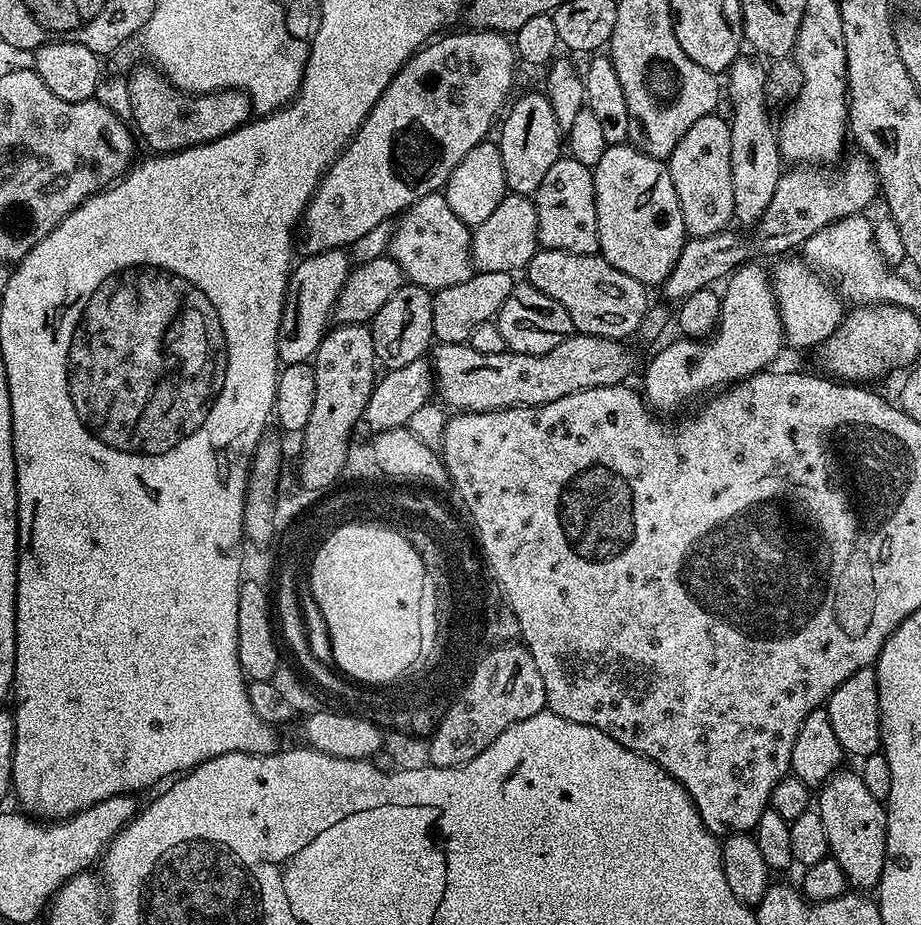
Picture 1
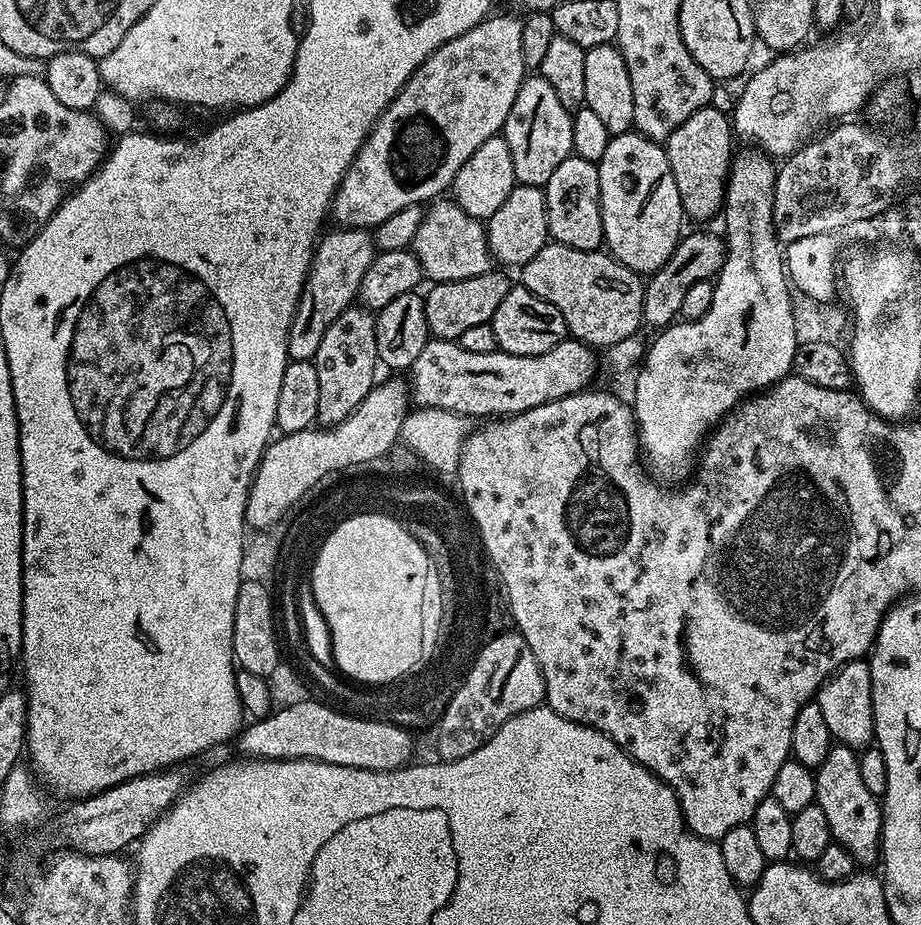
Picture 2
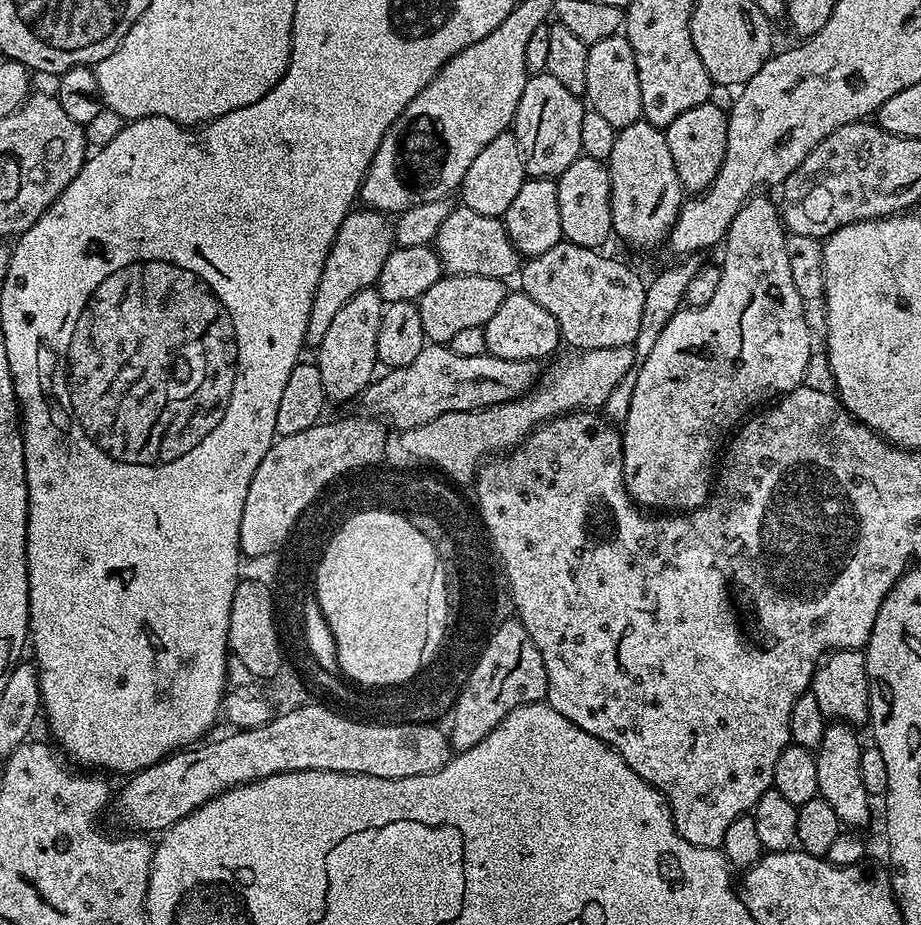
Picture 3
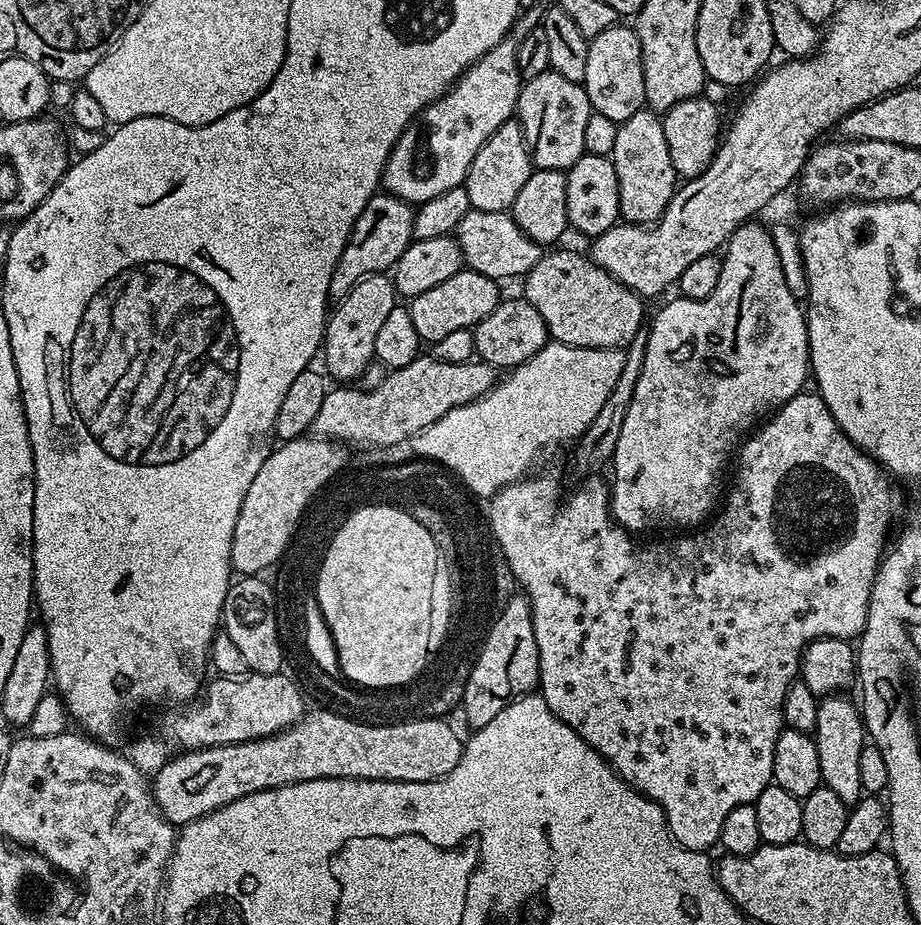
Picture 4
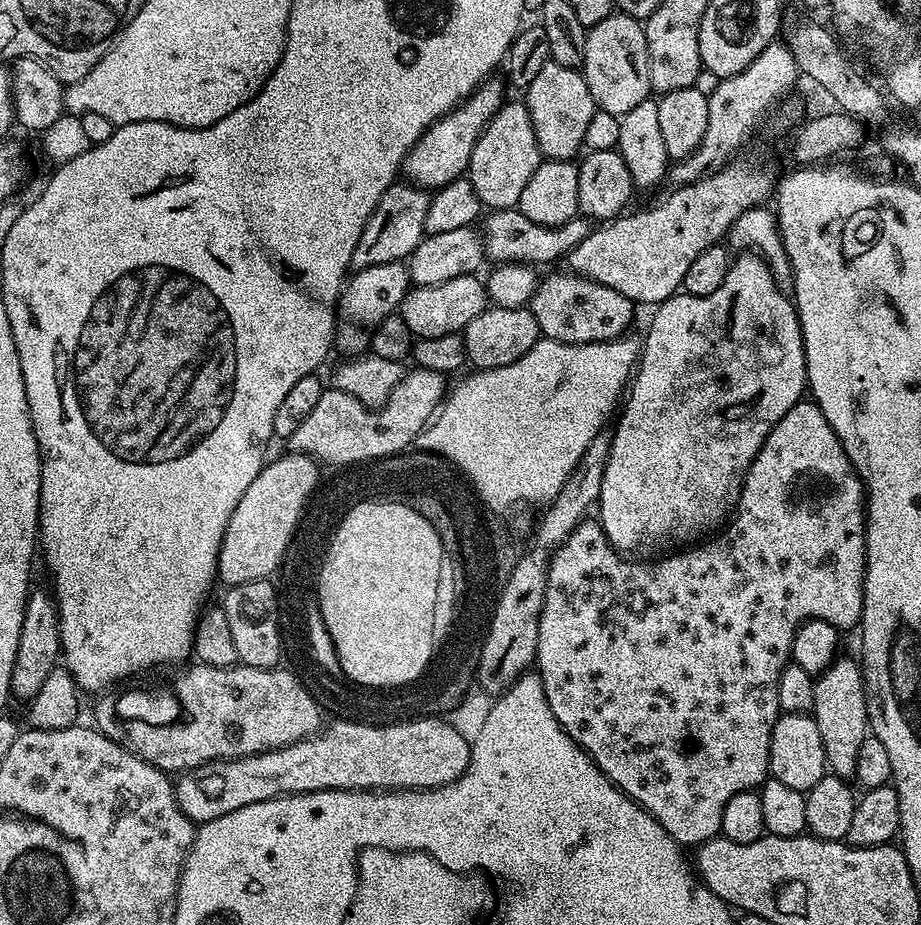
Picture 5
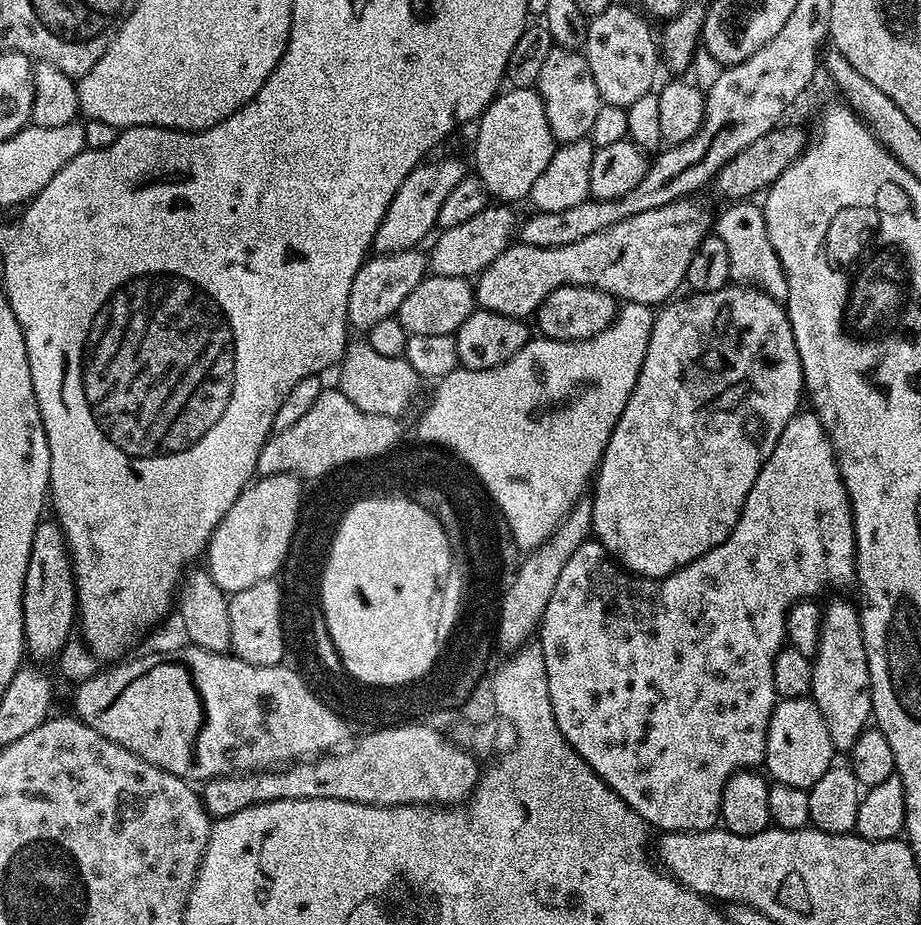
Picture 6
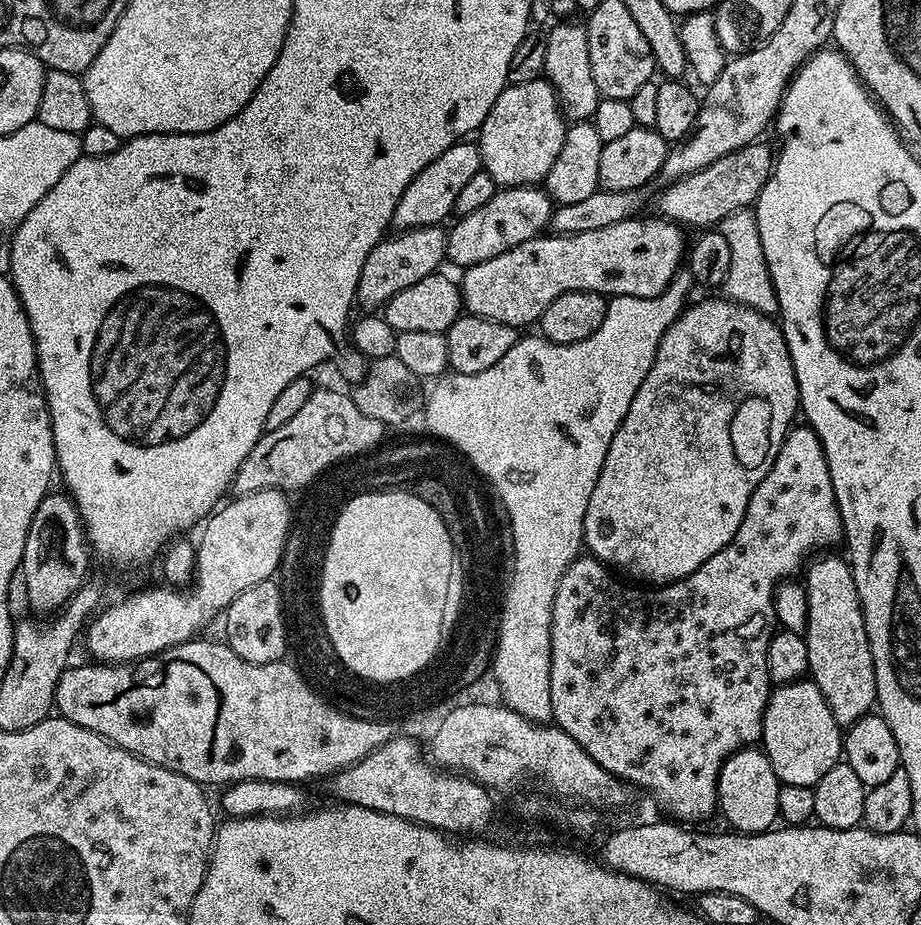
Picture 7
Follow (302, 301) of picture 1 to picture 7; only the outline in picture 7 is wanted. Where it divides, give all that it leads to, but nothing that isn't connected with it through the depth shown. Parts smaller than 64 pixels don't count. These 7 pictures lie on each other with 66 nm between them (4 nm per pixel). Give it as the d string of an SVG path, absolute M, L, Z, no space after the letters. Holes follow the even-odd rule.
M461 142L450 146L450 150L434 158L434 162L430 162L430 166L422 169L418 178L414 178L410 186L406 186L394 210L391 222L393 229L434 228L443 225L445 223L443 220L455 213L458 194L465 189L466 182L470 182L470 178L474 178L474 174L482 170L479 147L475 143L468 143L472 142Z

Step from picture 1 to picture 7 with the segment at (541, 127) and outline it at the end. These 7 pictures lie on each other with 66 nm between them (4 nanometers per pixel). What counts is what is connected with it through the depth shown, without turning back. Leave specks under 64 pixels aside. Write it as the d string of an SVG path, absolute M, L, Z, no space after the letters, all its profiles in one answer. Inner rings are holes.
M556 22L547 29L544 76L560 100L560 110L564 114L565 121L592 120L596 115L596 107L602 102L602 97L598 86L594 86L594 73L590 71L588 29L583 23L568 23L572 22Z

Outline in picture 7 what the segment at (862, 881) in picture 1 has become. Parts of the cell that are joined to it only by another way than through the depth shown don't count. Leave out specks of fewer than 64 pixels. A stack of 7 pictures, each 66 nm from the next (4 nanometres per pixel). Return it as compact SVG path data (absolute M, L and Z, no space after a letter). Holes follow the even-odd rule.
M832 554L821 555L824 556L821 560L813 559L803 573L805 576L802 576L808 603L808 625L802 635L808 651L810 679L818 686L818 690L822 690L822 698L826 698L830 706L830 714L834 716L834 722L840 724L841 729L846 730L854 722L858 722L858 718L867 716L873 711L876 702L874 658L870 654L864 611L858 598L858 590L854 586L852 565L843 555L828 555Z

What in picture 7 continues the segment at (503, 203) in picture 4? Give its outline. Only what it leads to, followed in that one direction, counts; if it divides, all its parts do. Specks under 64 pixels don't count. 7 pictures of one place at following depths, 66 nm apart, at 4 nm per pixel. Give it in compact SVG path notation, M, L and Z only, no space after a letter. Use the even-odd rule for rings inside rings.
M547 79L509 84L502 90L502 94L498 94L498 102L490 106L490 114L486 114L478 130L478 137L480 136L478 147L483 171L488 172L490 178L494 178L494 182L500 188L539 185L546 178L546 174L550 174L550 166L554 166L554 158L558 158L558 153L562 151L565 131L566 121L560 110L560 100Z

